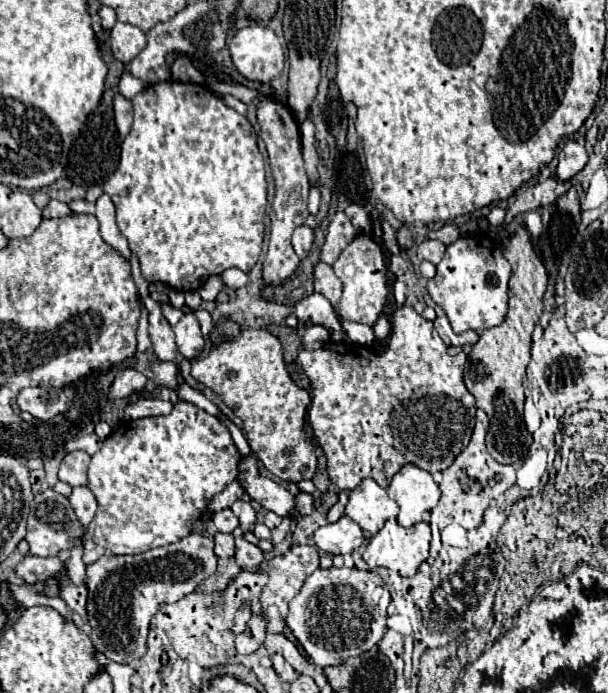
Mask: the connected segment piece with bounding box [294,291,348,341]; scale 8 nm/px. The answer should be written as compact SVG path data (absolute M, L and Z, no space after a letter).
M314 291L312 295L308 295L302 301L298 301L294 305L294 315L300 321L328 327L332 331L332 339L334 341L348 341L346 333L342 331L336 315L334 315L334 307L330 305L330 301L322 293Z

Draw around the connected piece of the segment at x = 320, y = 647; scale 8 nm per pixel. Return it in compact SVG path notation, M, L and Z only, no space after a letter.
M316 569L298 595L290 601L286 627L298 639L306 655L318 667L340 665L350 657L370 651L386 633L386 609L390 603L388 585L380 575L348 569Z

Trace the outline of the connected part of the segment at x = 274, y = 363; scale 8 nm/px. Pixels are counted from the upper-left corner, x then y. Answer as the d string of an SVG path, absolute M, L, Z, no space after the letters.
M244 329L238 337L222 341L210 349L206 357L190 359L192 377L202 385L210 387L214 393L222 397L222 401L234 411L236 417L242 419L246 441L252 453L264 463L264 467L288 483L300 483L304 479L312 479L316 471L316 453L312 441L308 441L304 433L304 415L310 403L308 391L300 389L288 375L284 359L282 359L282 345L278 337L268 333L266 329Z

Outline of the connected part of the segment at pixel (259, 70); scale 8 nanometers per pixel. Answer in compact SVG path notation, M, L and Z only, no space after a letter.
M266 25L238 29L228 47L232 63L250 81L270 83L282 73L284 49L276 33Z

